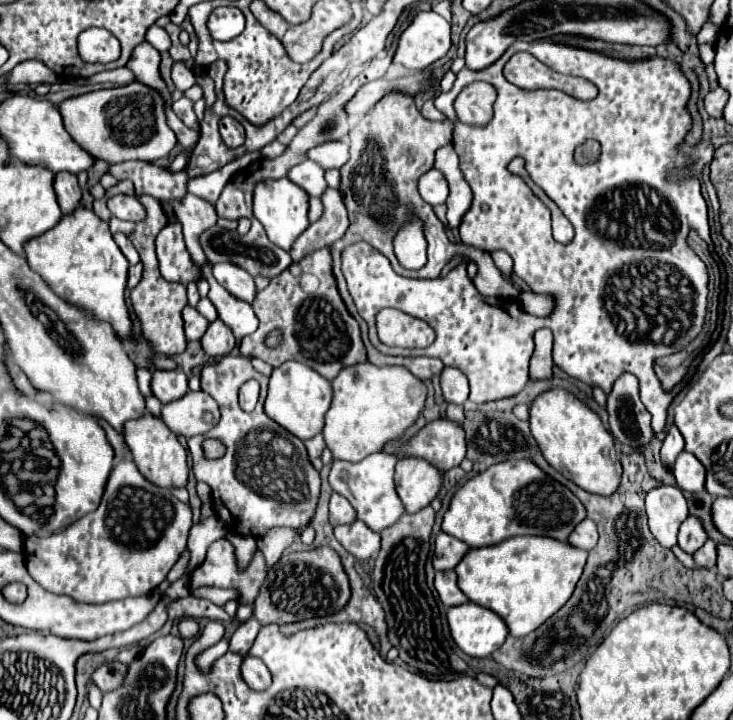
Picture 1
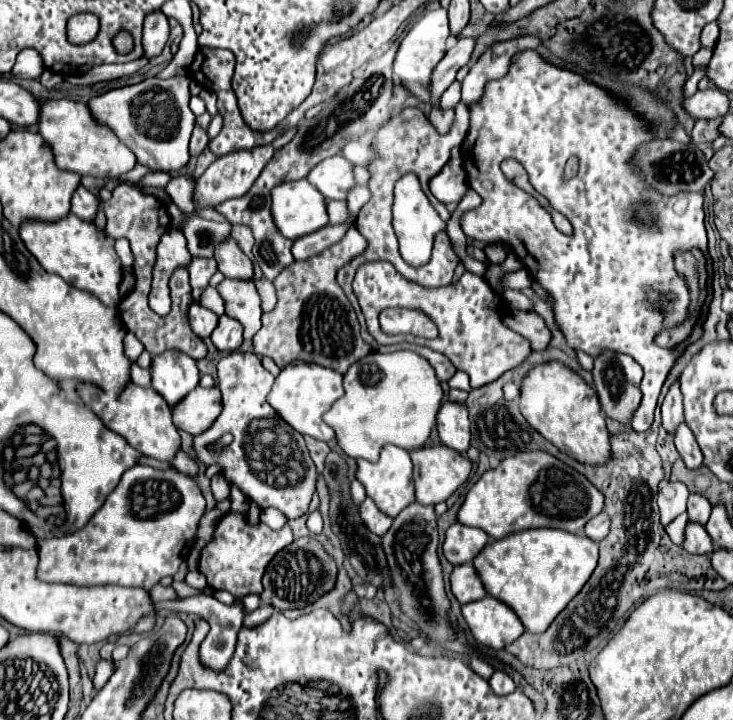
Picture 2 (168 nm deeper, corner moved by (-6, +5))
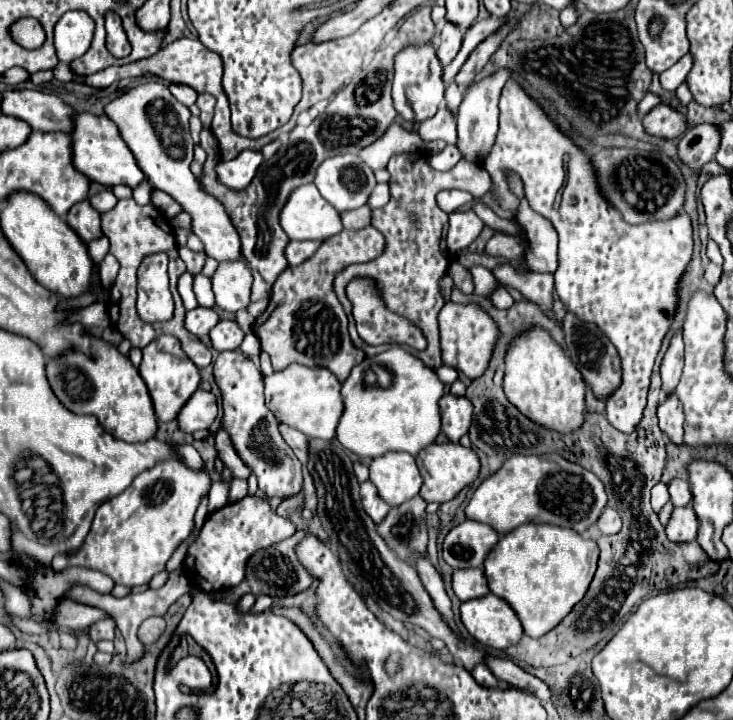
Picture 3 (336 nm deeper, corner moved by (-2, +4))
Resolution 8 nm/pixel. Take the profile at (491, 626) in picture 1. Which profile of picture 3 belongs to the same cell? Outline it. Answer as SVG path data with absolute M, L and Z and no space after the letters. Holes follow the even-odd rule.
M494 594L462 602L460 612L470 636L488 648L506 650L518 644L524 634L514 610Z

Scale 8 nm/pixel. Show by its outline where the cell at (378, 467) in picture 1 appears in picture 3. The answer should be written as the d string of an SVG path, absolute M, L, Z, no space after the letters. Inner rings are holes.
M388 452L370 464L370 480L378 496L388 506L400 506L420 492L422 478L414 456L408 452Z

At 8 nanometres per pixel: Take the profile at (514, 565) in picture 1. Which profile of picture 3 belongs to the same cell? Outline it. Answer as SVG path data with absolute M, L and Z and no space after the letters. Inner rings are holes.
M524 524L502 536L484 560L488 588L506 600L522 622L524 634L532 638L552 630L576 602L586 594L596 572L598 546L570 528L552 524Z

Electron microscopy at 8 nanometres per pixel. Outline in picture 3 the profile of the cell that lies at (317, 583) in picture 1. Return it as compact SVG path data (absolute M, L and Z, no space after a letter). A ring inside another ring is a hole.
M296 532L288 540L282 540L282 542L274 544L274 546L270 546L270 548L264 548L264 550L256 552L248 562L244 582L240 586L224 592L224 600L232 602L232 600L240 598L242 594L254 594L254 596L268 594L272 598L280 598L280 596L294 596L294 594L300 594L304 590L308 590L314 584L316 578L312 578L308 574L308 570L302 566L302 562L296 556L296 546L300 544L302 538L304 538L304 532Z

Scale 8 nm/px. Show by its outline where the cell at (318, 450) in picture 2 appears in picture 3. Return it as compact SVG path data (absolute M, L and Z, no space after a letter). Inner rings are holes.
M279 423L279 430L286 443L292 448L300 462L308 462L308 438L302 432Z

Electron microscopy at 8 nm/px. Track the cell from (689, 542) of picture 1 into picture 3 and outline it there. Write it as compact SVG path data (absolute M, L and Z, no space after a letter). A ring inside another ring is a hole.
M672 480L668 488L670 488L670 498L674 506L692 506L692 492L686 480Z

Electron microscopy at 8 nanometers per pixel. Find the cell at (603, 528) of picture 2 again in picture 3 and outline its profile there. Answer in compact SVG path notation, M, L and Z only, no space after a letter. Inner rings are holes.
M606 508L604 512L602 512L602 516L598 518L598 522L596 522L596 528L602 532L602 534L616 534L618 530L620 530L620 526L622 526L622 522L620 522L620 516L616 514L616 510L612 510L612 508Z

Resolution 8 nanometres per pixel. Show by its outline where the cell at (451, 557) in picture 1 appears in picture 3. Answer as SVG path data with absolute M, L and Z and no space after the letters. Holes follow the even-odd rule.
M466 520L446 534L442 556L452 568L480 568L496 542L498 534L488 524Z

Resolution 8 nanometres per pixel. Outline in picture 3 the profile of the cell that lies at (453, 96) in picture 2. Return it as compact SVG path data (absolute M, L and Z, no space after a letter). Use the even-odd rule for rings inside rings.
M440 106L430 120L424 120L420 124L418 134L426 142L444 140L446 144L456 146L456 114L450 112L446 106Z

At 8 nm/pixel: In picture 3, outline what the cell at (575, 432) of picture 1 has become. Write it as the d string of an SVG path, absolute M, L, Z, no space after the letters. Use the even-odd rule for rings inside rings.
M530 328L524 332L506 354L504 392L510 402L532 422L542 428L570 434L584 424L586 414L586 384L564 350L548 336L546 330Z

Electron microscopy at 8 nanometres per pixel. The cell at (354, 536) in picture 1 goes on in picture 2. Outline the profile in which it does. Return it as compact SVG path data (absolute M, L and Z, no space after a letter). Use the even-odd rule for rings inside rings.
M366 497L364 503L360 505L360 517L366 523L366 527L376 535L384 535L392 525L392 517L380 513L380 509L376 509L376 503L370 497Z

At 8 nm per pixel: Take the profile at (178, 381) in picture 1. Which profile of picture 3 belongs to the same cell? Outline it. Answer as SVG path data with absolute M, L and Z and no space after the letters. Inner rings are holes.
M172 336L156 338L142 350L142 354L144 354L144 358L140 364L140 376L150 390L156 416L160 422L170 422L176 418L180 408L186 404L186 400L198 388L200 372L194 366L194 362L190 362L190 358L182 352L178 338L172 338Z

